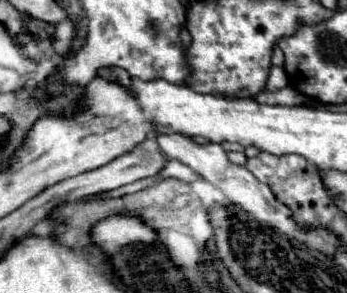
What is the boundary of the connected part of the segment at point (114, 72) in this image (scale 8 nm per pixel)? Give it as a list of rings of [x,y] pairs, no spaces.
[[[101,67],[97,71],[97,77],[105,79],[105,81],[111,81],[111,83],[119,83],[121,87],[129,87],[131,85],[131,75],[121,67]]]

